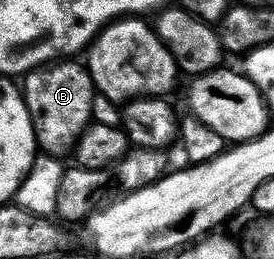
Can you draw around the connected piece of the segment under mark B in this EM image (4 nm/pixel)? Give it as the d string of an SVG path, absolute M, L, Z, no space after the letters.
M62 60L57 64L47 64L39 69L30 71L25 75L24 97L26 107L30 113L30 119L34 125L34 135L38 137L38 145L47 155L63 156L62 154L71 153L72 145L78 140L82 131L91 125L94 117L94 81L90 75L89 69L82 66L78 60Z

